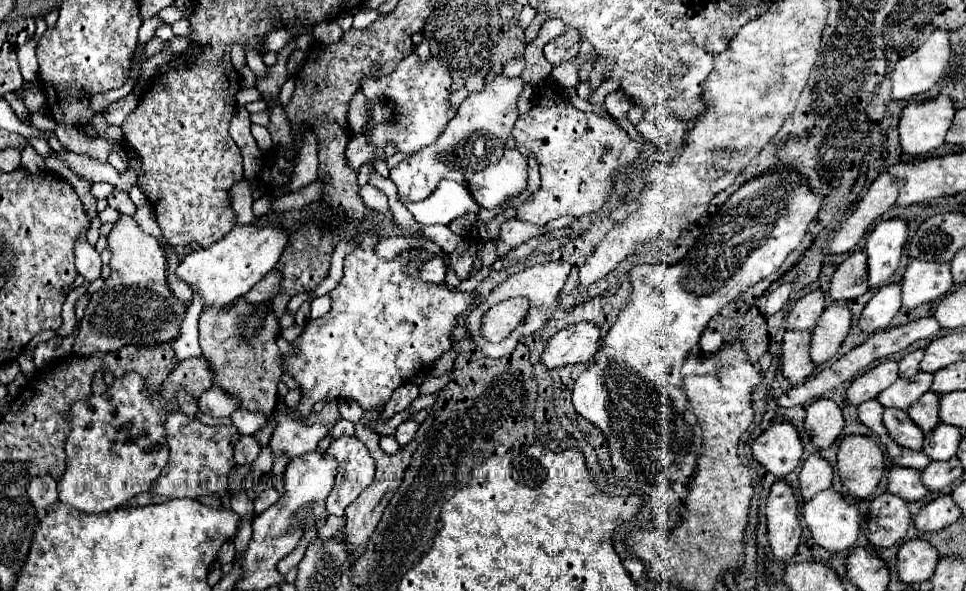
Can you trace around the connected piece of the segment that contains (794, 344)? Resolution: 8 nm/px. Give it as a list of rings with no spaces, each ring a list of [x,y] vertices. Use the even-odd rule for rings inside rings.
[[[786,332],[782,340],[782,376],[794,386],[814,374],[816,366],[808,356],[810,332]]]

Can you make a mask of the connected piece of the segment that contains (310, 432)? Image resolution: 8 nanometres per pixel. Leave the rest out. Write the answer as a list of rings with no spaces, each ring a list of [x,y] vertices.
[[[278,404],[278,412],[280,412],[278,426],[270,440],[270,450],[276,460],[280,456],[288,456],[288,460],[292,460],[302,454],[308,454],[308,452],[316,450],[318,440],[322,440],[326,434],[330,434],[330,426],[324,426],[324,424],[306,426],[306,424],[294,420],[292,416],[284,414],[284,410],[286,410],[286,406]]]

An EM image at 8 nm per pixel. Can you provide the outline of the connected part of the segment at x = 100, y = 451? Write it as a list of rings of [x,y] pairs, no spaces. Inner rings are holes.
[[[128,372],[124,378],[114,380],[112,388],[108,388],[102,396],[90,396],[88,400],[80,400],[72,404],[70,420],[72,432],[66,440],[66,472],[58,482],[60,502],[76,508],[82,514],[104,514],[126,500],[134,498],[140,492],[150,488],[150,482],[162,472],[168,462],[168,446],[164,440],[164,422],[168,414],[160,412],[160,396],[150,398],[150,392],[144,388],[144,380],[138,374]]]

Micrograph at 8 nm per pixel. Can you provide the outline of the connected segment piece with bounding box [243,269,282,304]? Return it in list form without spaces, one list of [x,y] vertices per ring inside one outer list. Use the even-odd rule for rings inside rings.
[[[278,270],[270,271],[260,282],[258,282],[243,298],[248,303],[261,303],[273,299],[279,290],[282,274]]]

